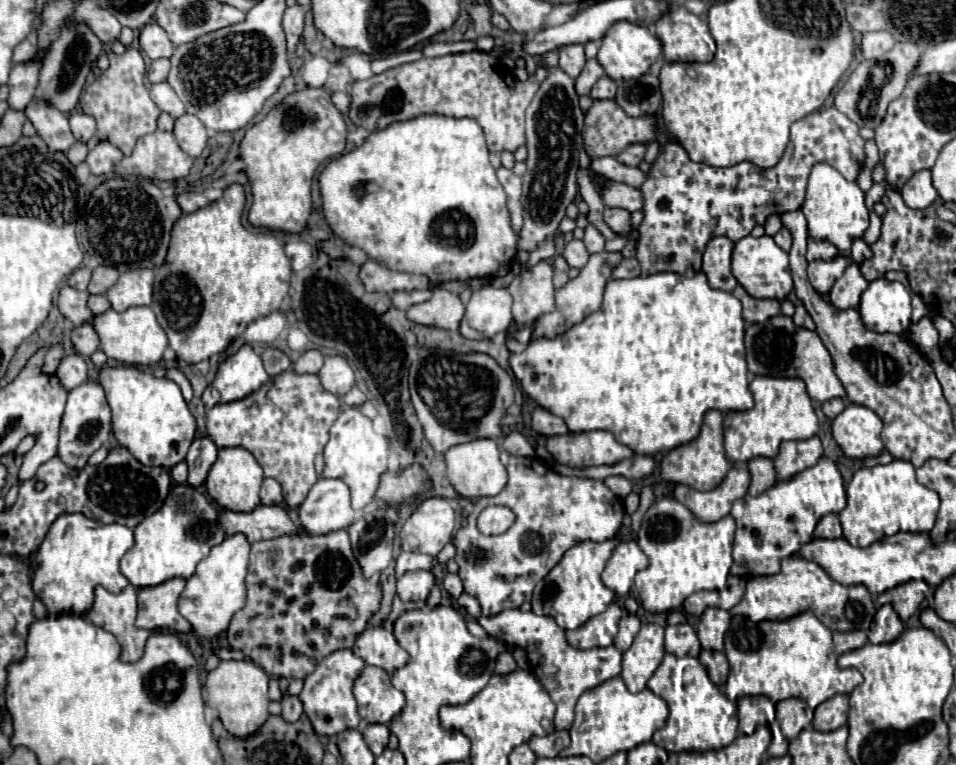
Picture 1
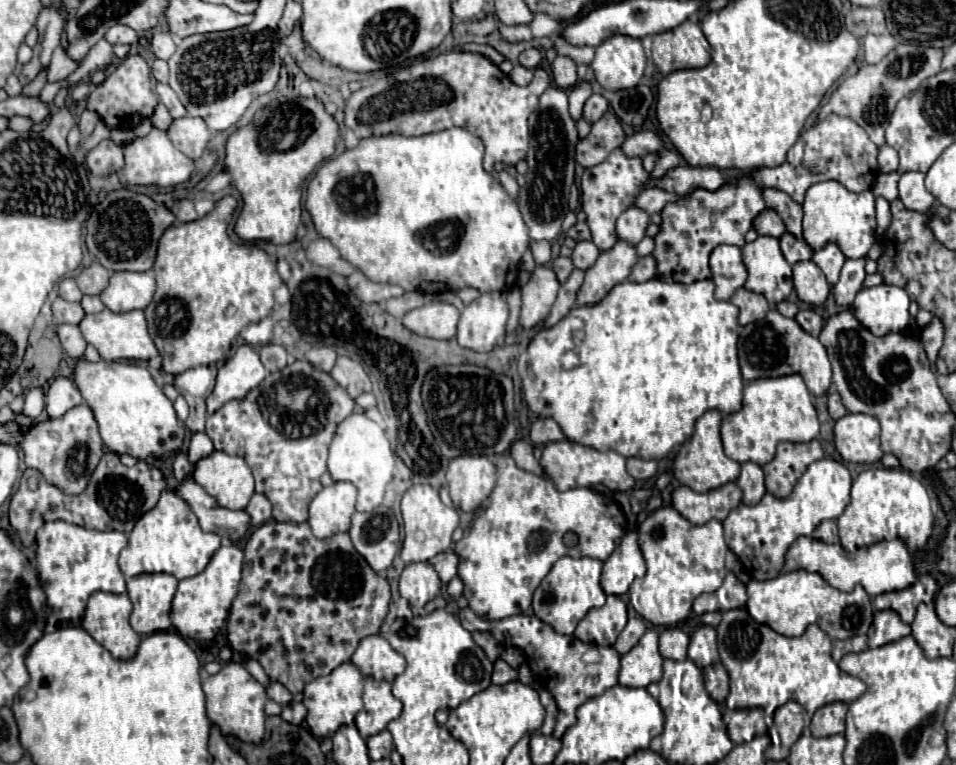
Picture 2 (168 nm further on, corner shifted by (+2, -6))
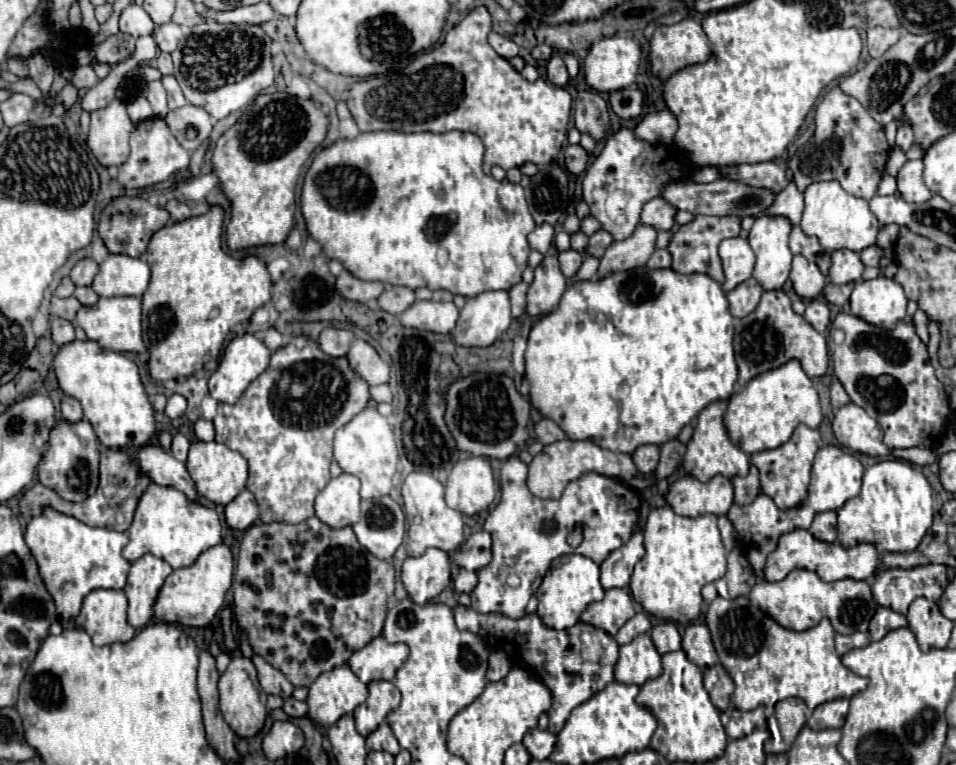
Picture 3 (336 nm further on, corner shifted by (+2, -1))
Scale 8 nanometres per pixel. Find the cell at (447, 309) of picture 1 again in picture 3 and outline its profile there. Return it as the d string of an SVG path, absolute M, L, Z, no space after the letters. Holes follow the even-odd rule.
M416 301L400 315L404 327L414 327L432 333L450 333L458 321L458 307L450 301Z

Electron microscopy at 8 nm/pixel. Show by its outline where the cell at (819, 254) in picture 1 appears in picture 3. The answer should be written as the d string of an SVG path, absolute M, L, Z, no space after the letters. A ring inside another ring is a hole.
M836 249L830 253L830 269L828 279L834 285L846 285L850 281L862 279L864 265L860 261L860 255L850 249Z

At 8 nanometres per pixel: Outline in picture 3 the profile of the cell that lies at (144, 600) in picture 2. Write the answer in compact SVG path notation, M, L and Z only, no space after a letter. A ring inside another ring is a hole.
M144 555L132 563L124 587L128 595L128 623L132 627L142 629L154 619L156 597L172 571L174 569L166 561L154 555Z

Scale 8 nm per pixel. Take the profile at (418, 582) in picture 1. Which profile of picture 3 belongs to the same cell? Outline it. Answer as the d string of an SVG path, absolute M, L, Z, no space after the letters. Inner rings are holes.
M428 549L420 557L408 557L402 565L400 577L410 599L418 605L424 605L450 585L448 553Z

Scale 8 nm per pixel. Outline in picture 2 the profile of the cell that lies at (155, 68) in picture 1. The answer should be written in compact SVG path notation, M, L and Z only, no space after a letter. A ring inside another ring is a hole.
M154 60L154 64L152 64L152 76L158 82L168 82L168 64L166 64L166 60Z

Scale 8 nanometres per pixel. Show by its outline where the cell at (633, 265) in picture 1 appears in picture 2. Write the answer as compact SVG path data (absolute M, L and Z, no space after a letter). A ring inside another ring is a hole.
M646 256L646 258L640 258L638 264L634 266L632 274L630 274L630 282L646 282L646 280L652 280L656 276L656 262L652 256Z

